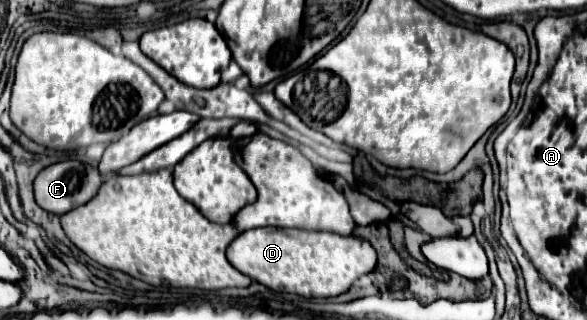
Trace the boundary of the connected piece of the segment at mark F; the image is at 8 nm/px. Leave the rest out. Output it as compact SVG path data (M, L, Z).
M68 159L62 163L54 163L38 173L38 177L34 179L34 199L44 211L54 215L64 215L70 209L76 209L78 205L90 201L100 185L102 185L102 177L96 167L84 165L78 159Z

